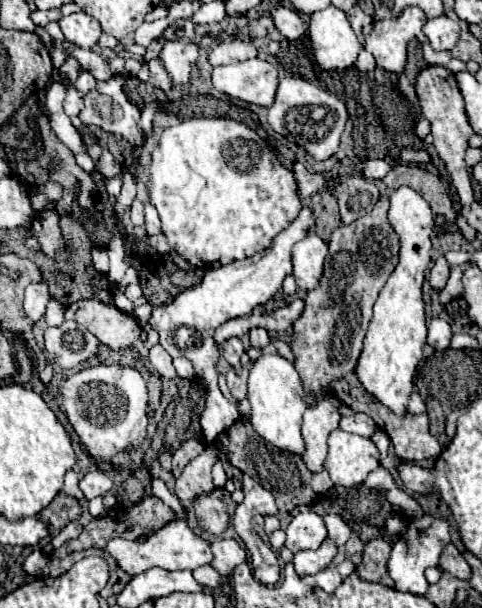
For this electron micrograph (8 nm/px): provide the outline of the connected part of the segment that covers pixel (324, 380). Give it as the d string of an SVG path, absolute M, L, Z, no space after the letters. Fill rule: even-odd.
M379 198L371 212L333 230L319 286L305 294L305 310L293 324L291 350L305 392L327 394L333 380L343 380L357 368L363 338L373 316L373 304L397 266L399 238L387 220L389 200Z

